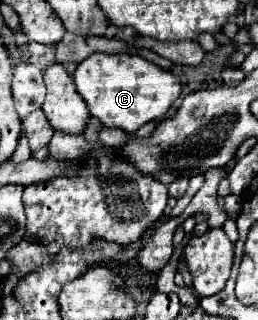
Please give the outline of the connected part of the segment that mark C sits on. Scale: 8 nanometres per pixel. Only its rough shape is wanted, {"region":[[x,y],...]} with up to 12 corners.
{"region":[[94,52],[72,78],[90,114],[134,134],[182,90],[134,54]]}

